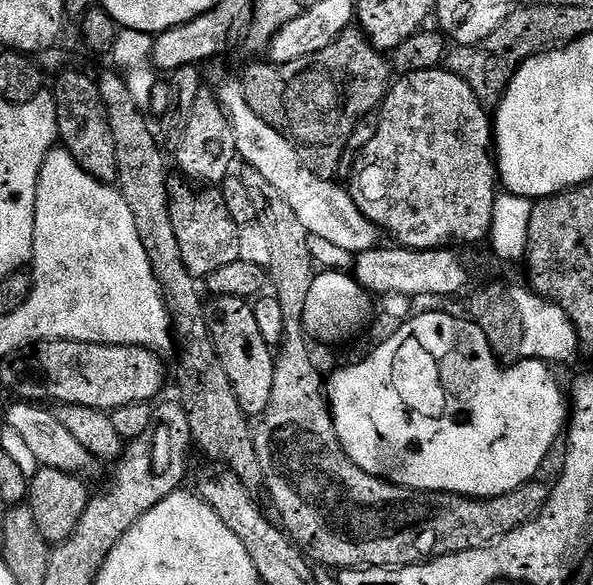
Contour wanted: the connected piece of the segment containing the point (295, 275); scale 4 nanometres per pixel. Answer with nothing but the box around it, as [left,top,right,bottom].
[239,166,550,569]

